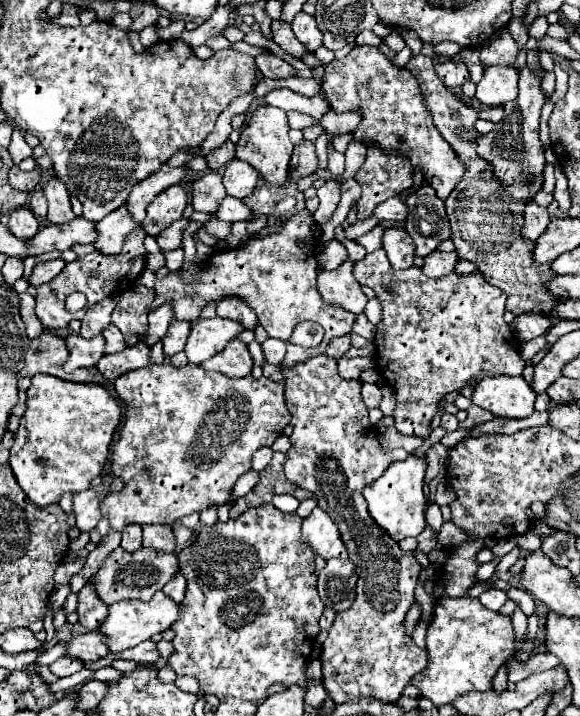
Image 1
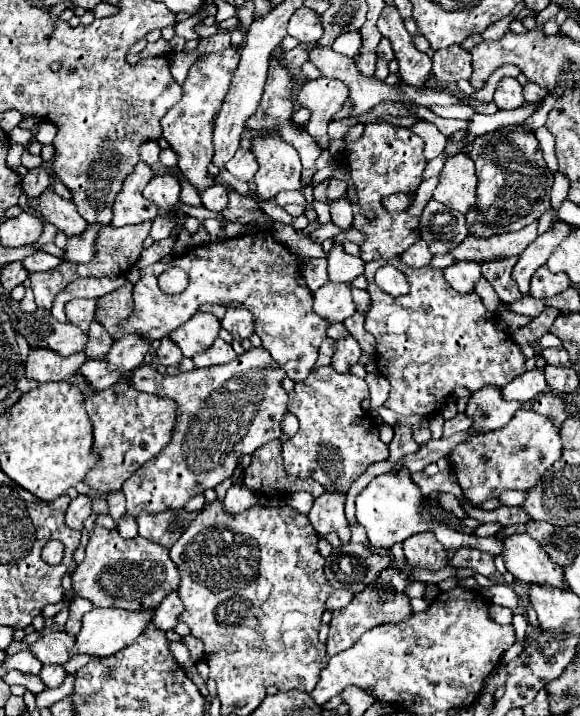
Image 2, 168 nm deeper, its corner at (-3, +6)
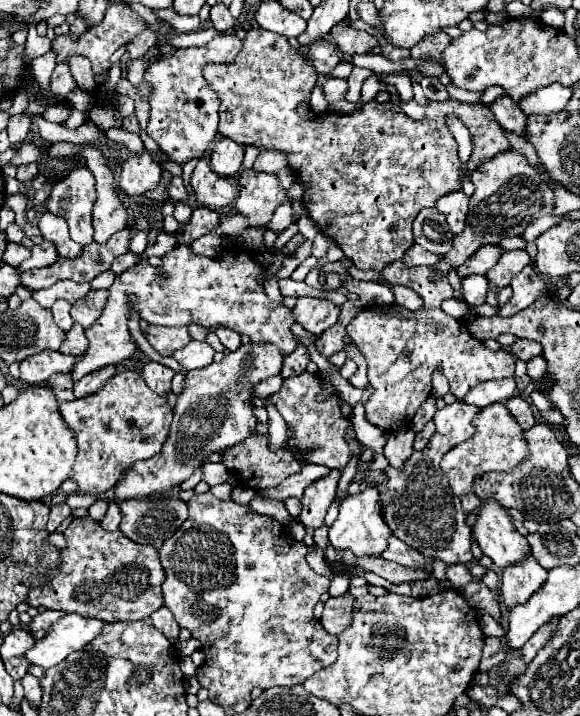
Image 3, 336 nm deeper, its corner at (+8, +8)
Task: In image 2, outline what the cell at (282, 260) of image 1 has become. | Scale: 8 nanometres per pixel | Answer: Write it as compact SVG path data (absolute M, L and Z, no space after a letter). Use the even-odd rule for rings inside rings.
M258 231L234 239L212 241L194 247L168 263L158 261L142 267L140 281L132 289L132 317L122 321L118 331L122 335L136 333L146 341L154 341L184 325L204 303L244 307L254 315L256 335L262 339L262 347L270 351L274 361L294 383L304 381L316 363L318 347L326 339L326 329L330 323L312 311L312 291L296 285L296 261L298 257L292 255L270 233ZM170 267L180 267L190 275L188 287L178 295L168 295L158 287L160 273Z

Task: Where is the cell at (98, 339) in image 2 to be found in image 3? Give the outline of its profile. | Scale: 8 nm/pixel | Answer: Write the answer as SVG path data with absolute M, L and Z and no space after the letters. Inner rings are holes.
M75 323L73 329L67 333L67 339L65 339L65 343L59 347L59 351L65 353L65 355L73 355L73 357L81 359L81 357L85 355L87 347L89 347L89 341L87 341L87 337L85 337L85 329L83 329L79 323Z

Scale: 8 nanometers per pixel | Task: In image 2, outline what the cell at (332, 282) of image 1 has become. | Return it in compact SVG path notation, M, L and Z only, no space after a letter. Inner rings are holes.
M328 281L314 293L312 309L330 323L342 323L356 311L352 295L350 295L350 285Z

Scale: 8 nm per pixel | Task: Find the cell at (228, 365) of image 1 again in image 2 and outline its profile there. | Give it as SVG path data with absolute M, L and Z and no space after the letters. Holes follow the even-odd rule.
M220 337L214 341L214 345L210 349L206 349L204 353L198 353L196 357L192 357L192 361L196 363L196 367L224 365L224 363L230 363L232 359L236 359L236 353L234 353L232 345L228 345Z

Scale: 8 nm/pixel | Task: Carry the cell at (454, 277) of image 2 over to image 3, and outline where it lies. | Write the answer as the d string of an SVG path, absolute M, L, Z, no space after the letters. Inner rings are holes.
M467 275L461 279L461 291L469 305L483 305L487 295L487 279L483 275Z

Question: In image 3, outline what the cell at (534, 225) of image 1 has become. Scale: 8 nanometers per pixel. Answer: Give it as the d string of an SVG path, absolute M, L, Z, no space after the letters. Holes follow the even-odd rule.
M485 245L477 251L477 255L471 255L459 269L459 277L465 277L465 275L473 275L473 273L479 273L479 275L485 275L491 267L495 267L497 259L503 255L503 247L501 245Z

